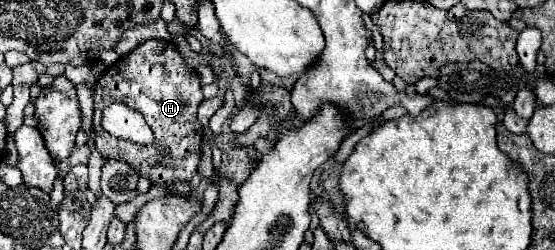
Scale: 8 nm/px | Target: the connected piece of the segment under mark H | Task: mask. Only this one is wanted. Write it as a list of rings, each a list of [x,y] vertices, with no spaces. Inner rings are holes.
[[[147,40],[103,72],[95,82],[95,146],[105,158],[129,162],[141,176],[149,178],[151,184],[191,180],[197,172],[203,142],[203,126],[199,126],[197,120],[197,108],[201,102],[203,92],[199,74],[185,64],[177,46],[165,40]],[[113,102],[123,102],[129,108],[139,110],[155,134],[155,144],[143,146],[107,134],[101,126],[101,112]]]

